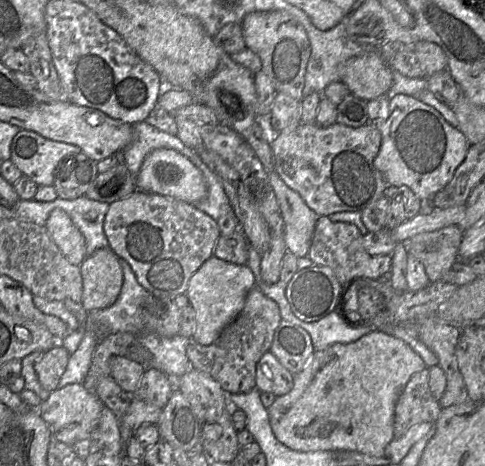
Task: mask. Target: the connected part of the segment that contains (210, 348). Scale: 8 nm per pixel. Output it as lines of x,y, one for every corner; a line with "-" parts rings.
258,286
246,297
243,310
211,345
203,346
190,340
186,348
191,369
210,375
225,392
248,393
256,387
256,368
261,357
270,351
274,334
282,321
279,306
265,296

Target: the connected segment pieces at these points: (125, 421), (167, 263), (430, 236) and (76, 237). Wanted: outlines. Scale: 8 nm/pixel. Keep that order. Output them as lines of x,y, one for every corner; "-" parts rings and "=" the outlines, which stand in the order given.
132,399
127,412
120,418
124,446
126,441
142,425
158,425
162,411
163,409
154,404
139,399
=
138,189
109,204
104,233
109,247
130,264
138,282
147,291
164,297
186,293
190,278
213,256
221,237
218,222
195,205
=
458,225
448,226
437,231
417,234
405,242
407,254
412,254
425,267
431,283
442,281
443,275
452,267
459,257
459,249
464,230
=
52,210
44,227
71,264
80,265
85,260
87,257
85,239
65,211

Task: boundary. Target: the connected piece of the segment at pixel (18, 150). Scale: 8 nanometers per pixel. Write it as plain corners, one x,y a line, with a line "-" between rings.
20,130
11,143
10,160
22,175
31,178
38,186
52,186
55,181
55,169
65,157
75,157
81,152
78,146
47,139
40,134

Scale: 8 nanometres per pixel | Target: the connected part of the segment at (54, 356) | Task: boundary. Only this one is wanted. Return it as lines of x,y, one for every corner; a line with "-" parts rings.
56,345
43,353
42,357
35,363
35,371
42,388
49,392
57,389
69,357
70,353
61,345

